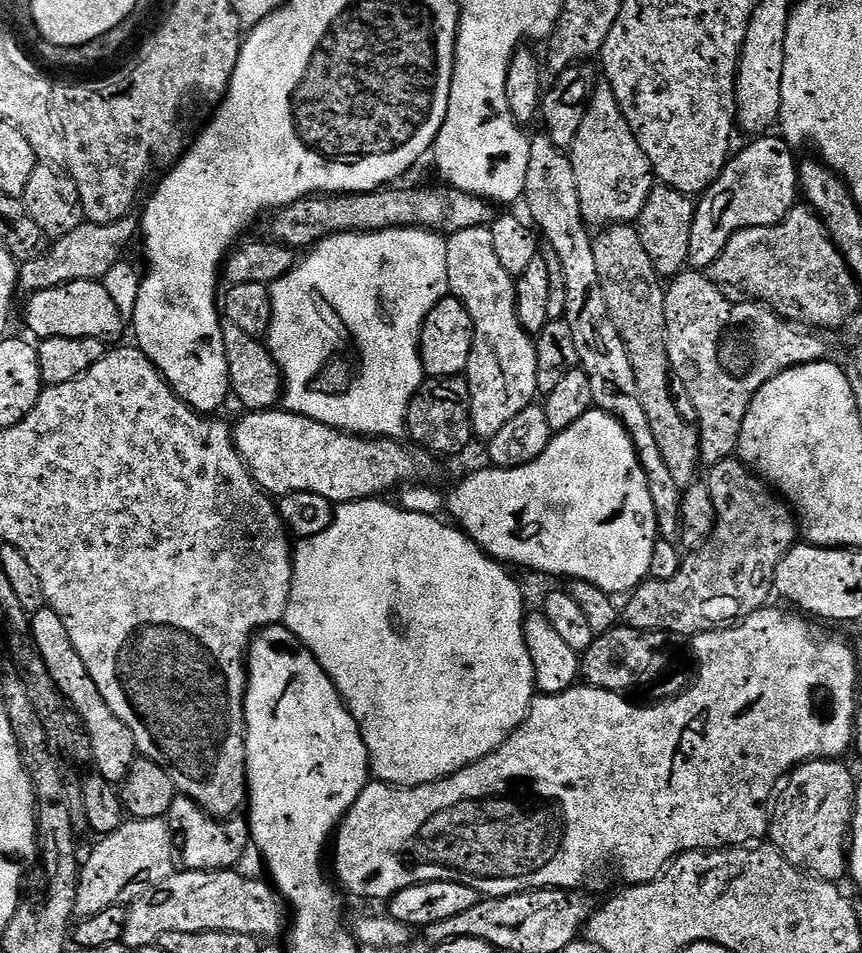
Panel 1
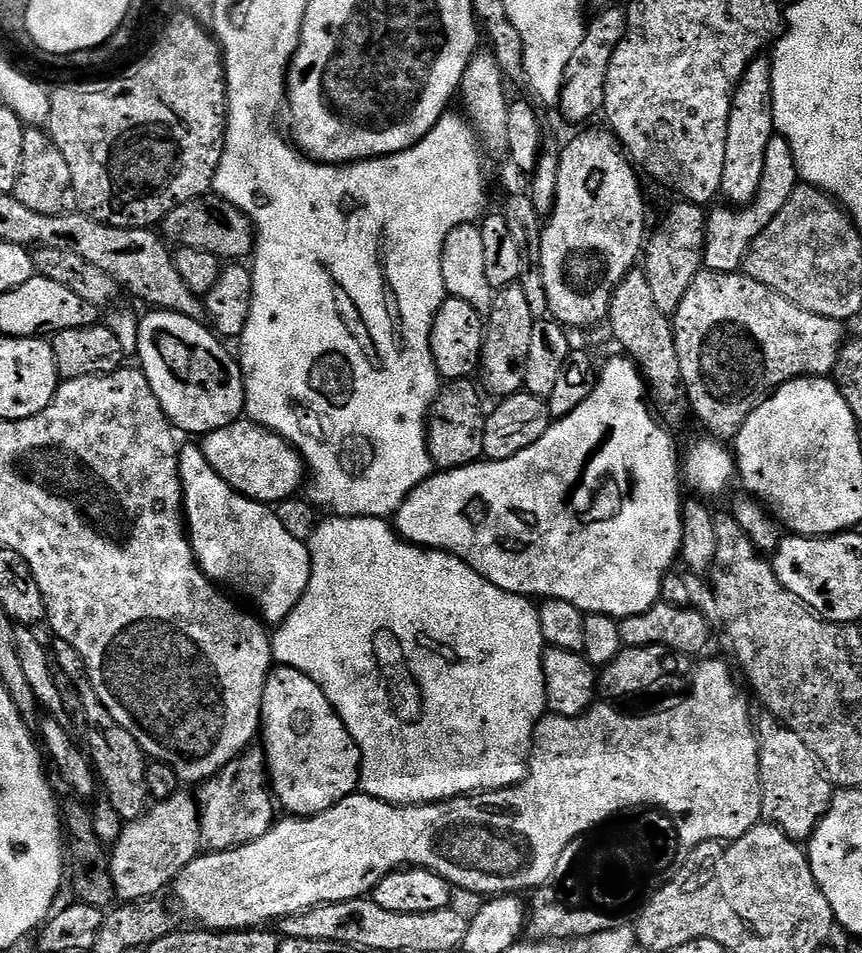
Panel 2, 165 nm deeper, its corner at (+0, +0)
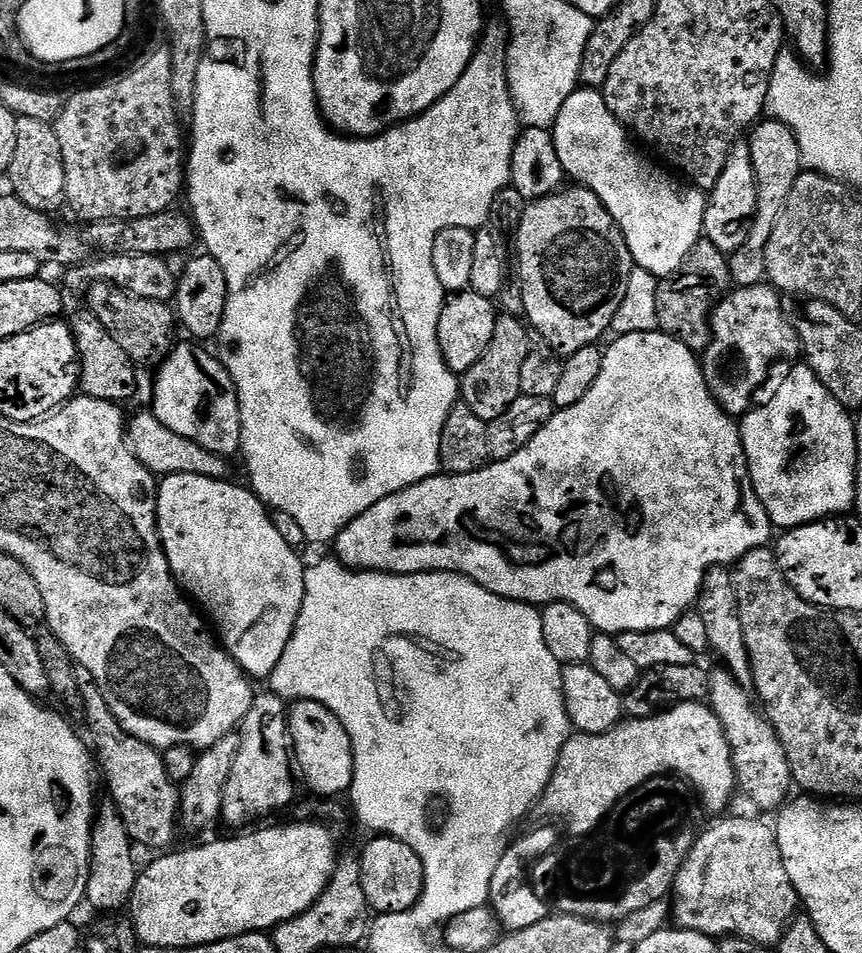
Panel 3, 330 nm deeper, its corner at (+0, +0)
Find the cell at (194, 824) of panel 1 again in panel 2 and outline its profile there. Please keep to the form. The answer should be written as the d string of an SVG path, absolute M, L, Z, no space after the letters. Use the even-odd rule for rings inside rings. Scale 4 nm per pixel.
M249 746L217 776L203 781L199 788L200 792L195 793L195 798L200 808L200 842L208 852L225 852L231 848L246 846L266 835L278 819L278 805L270 783L268 758L264 755L263 747Z

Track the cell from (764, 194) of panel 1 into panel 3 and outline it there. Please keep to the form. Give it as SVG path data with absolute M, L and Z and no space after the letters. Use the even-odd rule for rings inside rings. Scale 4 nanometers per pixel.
M764 118L759 121L751 129L750 137L747 141L750 150L750 158L754 162L754 178L758 186L758 206L756 207L756 221L752 224L750 230L750 238L746 238L746 242L737 252L728 256L728 265L730 266L730 278L733 285L738 288L746 286L758 286L765 283L768 271L766 270L766 242L770 238L770 230L774 230L774 222L778 218L778 214L782 210L782 206L786 202L786 198L790 198L790 190L794 190L794 182L801 174L802 161L800 158L800 147L796 141L796 134L791 132L787 124L783 124L781 120Z

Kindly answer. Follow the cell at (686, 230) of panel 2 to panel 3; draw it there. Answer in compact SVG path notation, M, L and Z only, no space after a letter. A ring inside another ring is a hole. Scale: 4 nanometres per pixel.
M701 239L690 250L674 274L663 277L657 286L657 322L659 331L682 342L690 351L703 353L712 335L712 310L733 287L728 256L714 242Z

